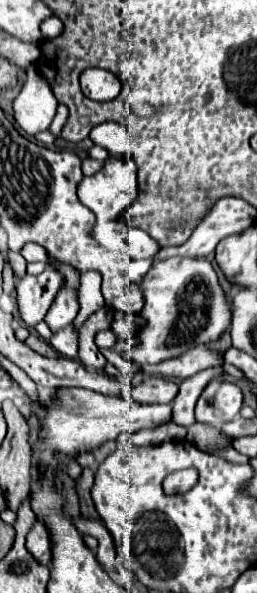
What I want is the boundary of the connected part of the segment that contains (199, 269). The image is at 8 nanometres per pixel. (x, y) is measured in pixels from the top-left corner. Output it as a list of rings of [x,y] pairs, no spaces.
[[[171,257],[167,261],[155,261],[153,269],[143,277],[141,291],[145,307],[141,319],[145,321],[137,335],[139,345],[131,347],[129,359],[139,365],[159,363],[171,357],[183,355],[187,349],[215,341],[229,325],[231,313],[225,301],[223,289],[217,283],[217,273],[207,259]]]

